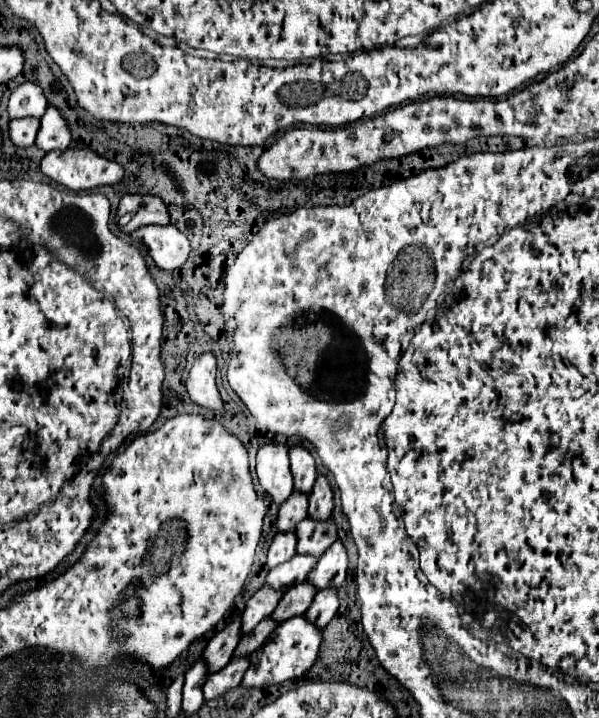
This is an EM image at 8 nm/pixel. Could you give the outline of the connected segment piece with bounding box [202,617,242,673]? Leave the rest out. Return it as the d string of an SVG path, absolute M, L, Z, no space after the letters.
M236 617L208 641L204 655L202 655L208 663L208 673L214 673L214 671L226 667L226 663L234 655L234 649L238 645L240 637L242 637L242 625L240 625L240 617Z

